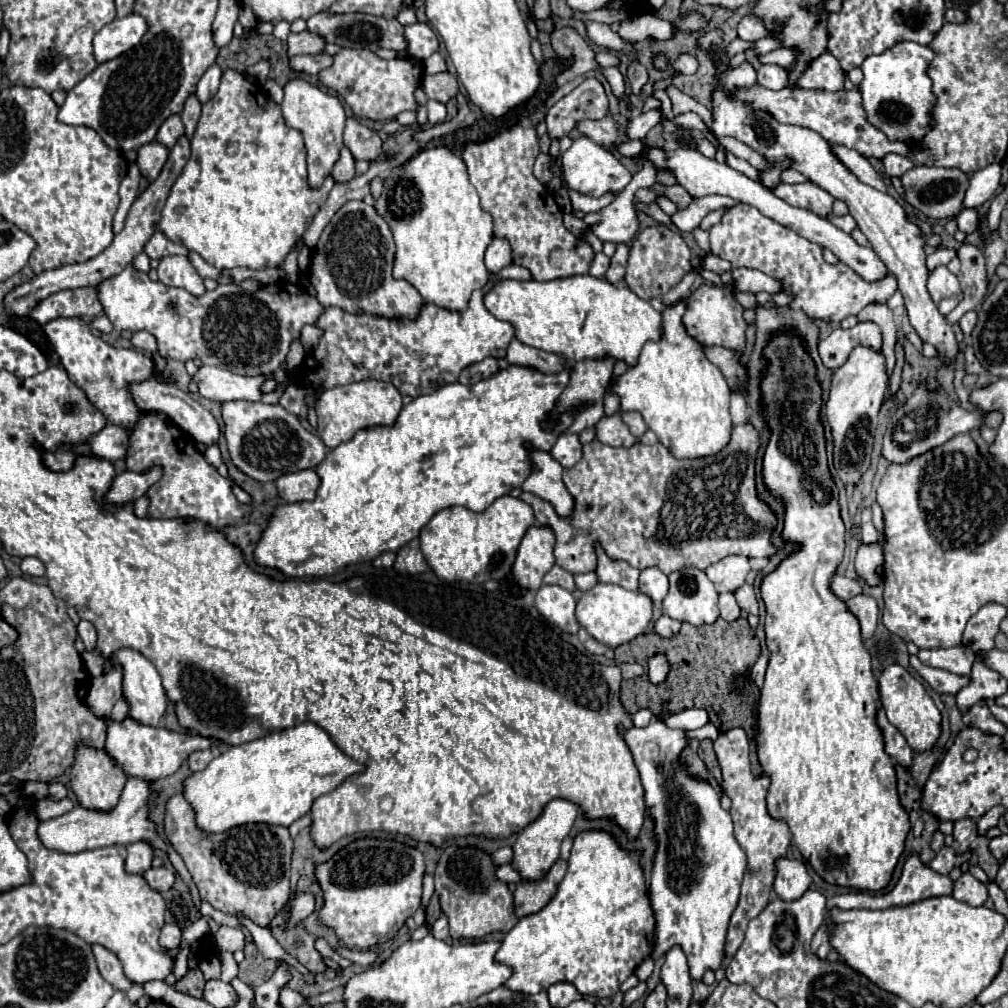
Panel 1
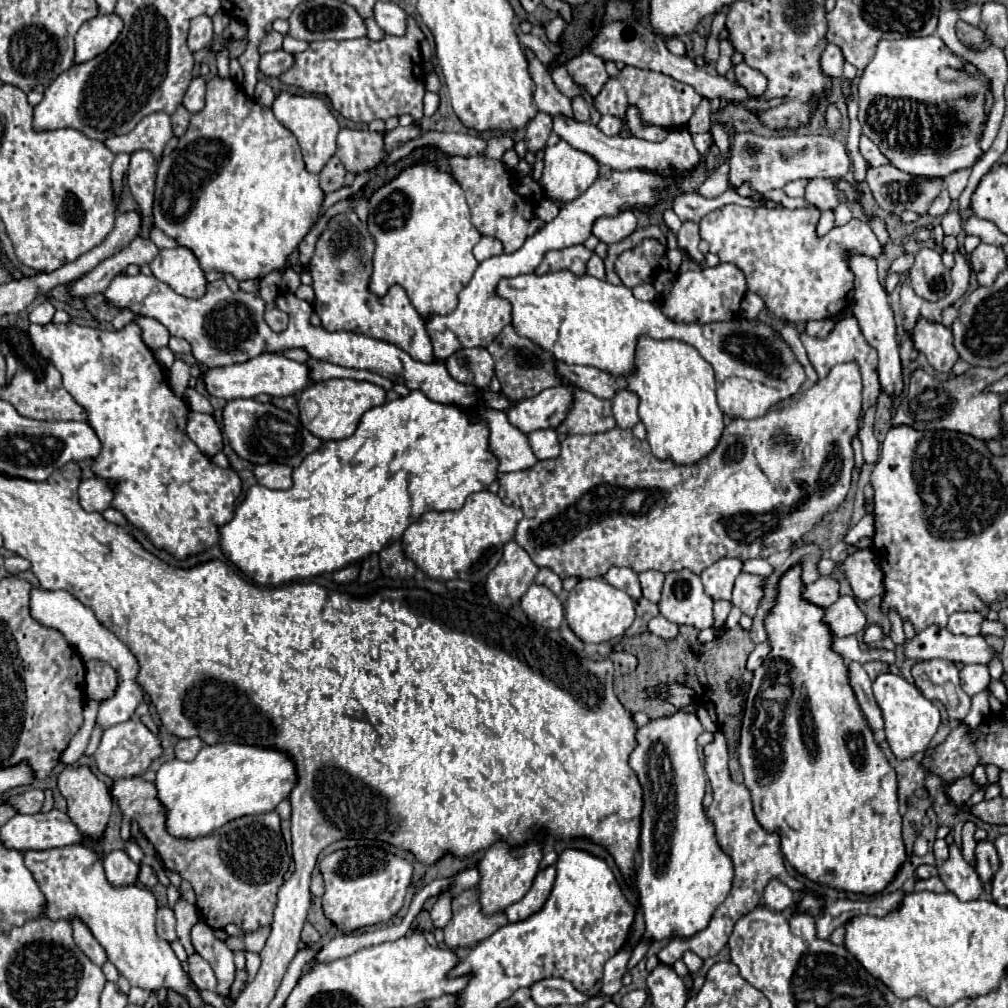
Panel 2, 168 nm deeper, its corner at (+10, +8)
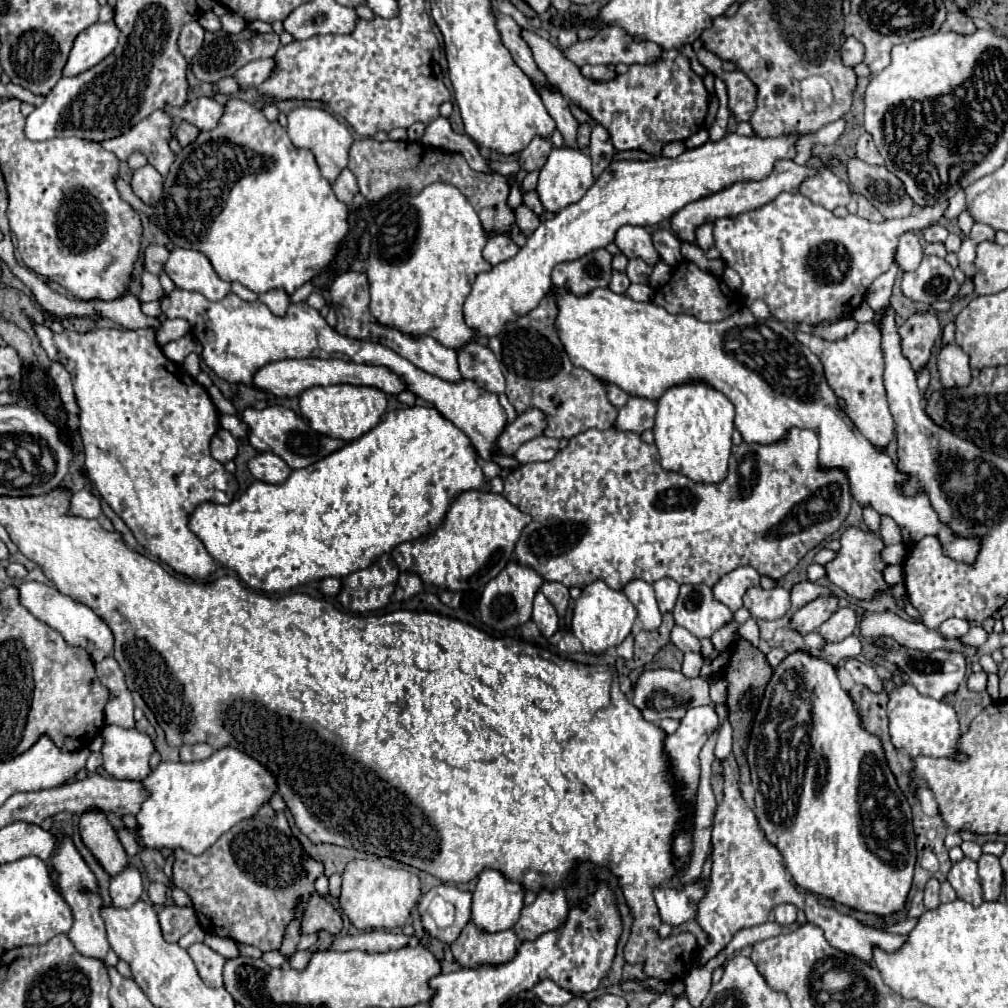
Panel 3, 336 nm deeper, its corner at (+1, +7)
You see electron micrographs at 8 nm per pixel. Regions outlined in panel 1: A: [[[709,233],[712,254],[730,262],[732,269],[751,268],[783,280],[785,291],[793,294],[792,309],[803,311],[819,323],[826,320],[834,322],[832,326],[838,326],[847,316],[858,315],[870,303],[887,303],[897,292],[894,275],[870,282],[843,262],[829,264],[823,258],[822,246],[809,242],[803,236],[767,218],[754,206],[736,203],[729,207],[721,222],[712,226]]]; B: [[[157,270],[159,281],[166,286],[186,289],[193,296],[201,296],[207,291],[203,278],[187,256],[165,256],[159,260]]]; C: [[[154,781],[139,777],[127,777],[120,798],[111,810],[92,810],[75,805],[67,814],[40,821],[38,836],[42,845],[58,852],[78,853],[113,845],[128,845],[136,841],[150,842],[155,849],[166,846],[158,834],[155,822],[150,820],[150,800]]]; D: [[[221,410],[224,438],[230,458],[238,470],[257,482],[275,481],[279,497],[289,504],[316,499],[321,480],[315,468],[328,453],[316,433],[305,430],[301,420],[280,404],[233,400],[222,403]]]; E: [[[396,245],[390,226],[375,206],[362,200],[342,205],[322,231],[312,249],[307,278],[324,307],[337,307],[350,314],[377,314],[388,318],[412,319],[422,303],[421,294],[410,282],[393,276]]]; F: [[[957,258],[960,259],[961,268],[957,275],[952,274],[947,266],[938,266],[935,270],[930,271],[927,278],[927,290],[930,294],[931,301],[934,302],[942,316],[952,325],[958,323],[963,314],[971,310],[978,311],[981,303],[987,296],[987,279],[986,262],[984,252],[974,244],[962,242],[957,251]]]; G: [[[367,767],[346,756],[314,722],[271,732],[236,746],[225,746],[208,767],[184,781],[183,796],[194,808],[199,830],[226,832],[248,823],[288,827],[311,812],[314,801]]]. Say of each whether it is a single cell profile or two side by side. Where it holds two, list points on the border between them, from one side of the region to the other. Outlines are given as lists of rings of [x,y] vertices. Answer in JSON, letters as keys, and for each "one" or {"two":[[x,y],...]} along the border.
{"A":"one","B":"one","C":"one","D":{"two":[[314,469],[310,467],[283,473],[274,480]]},"E":"one","F":{"two":[[957,275],[962,298],[946,316]]},"G":"one"}

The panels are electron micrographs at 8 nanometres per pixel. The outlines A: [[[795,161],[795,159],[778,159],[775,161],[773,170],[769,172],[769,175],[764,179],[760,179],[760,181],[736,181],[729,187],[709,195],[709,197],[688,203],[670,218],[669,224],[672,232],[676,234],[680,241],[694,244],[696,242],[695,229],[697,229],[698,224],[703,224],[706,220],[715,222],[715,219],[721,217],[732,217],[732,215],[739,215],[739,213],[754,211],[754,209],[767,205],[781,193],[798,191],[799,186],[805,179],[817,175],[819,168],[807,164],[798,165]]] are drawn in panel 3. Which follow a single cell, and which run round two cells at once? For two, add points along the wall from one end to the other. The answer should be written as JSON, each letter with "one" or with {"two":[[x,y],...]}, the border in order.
{"A":"one"}

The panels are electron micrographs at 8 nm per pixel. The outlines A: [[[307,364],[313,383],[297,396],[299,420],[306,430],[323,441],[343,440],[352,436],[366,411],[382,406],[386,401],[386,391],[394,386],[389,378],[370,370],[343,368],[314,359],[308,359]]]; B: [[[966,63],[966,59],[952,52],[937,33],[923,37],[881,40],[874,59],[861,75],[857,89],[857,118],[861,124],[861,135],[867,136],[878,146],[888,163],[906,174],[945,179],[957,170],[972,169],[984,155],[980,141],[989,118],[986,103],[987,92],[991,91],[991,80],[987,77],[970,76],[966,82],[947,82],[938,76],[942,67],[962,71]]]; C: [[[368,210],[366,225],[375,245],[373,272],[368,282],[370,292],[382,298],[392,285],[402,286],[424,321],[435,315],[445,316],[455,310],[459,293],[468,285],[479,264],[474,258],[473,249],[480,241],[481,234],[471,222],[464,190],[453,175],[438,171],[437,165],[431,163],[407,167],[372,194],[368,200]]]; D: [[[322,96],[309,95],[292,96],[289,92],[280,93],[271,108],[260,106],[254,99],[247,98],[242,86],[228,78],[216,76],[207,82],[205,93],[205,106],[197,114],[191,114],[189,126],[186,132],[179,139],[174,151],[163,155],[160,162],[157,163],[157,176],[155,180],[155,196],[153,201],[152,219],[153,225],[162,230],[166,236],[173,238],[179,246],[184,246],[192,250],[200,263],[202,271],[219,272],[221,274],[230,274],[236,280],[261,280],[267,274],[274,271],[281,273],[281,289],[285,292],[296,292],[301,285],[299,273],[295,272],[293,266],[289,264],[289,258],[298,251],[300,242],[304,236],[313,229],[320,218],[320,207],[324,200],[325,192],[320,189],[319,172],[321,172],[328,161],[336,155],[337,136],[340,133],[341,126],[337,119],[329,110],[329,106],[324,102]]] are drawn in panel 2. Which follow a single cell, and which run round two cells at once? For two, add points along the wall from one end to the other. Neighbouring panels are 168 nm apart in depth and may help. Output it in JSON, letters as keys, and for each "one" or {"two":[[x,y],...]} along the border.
{"A":{"two":[[313,381],[331,378],[353,378],[375,383],[385,391]]},"B":"one","C":"one","D":{"two":[[271,108],[273,115],[297,141],[305,167],[311,173],[318,175]]}}

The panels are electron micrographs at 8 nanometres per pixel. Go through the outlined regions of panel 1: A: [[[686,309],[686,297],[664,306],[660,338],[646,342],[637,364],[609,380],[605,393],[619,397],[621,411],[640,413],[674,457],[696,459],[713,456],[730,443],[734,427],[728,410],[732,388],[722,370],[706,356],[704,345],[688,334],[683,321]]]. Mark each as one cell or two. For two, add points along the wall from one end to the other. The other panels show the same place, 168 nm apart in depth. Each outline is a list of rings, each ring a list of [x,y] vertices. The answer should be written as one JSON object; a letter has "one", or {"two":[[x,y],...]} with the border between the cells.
{"A":"one"}

